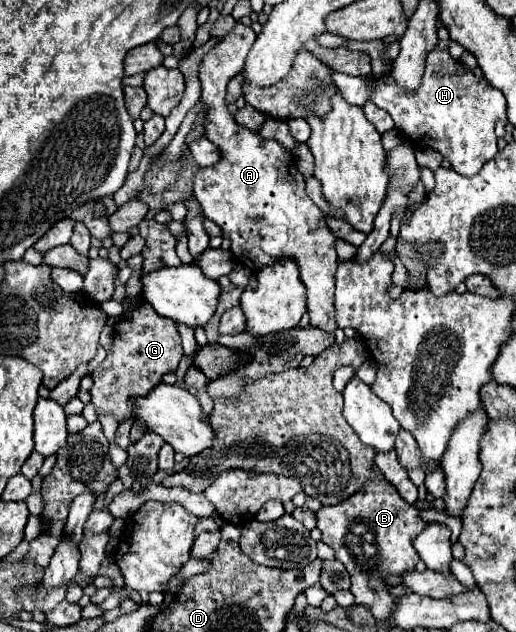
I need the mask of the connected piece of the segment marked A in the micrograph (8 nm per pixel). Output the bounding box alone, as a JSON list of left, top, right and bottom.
[194,21,336,333]

